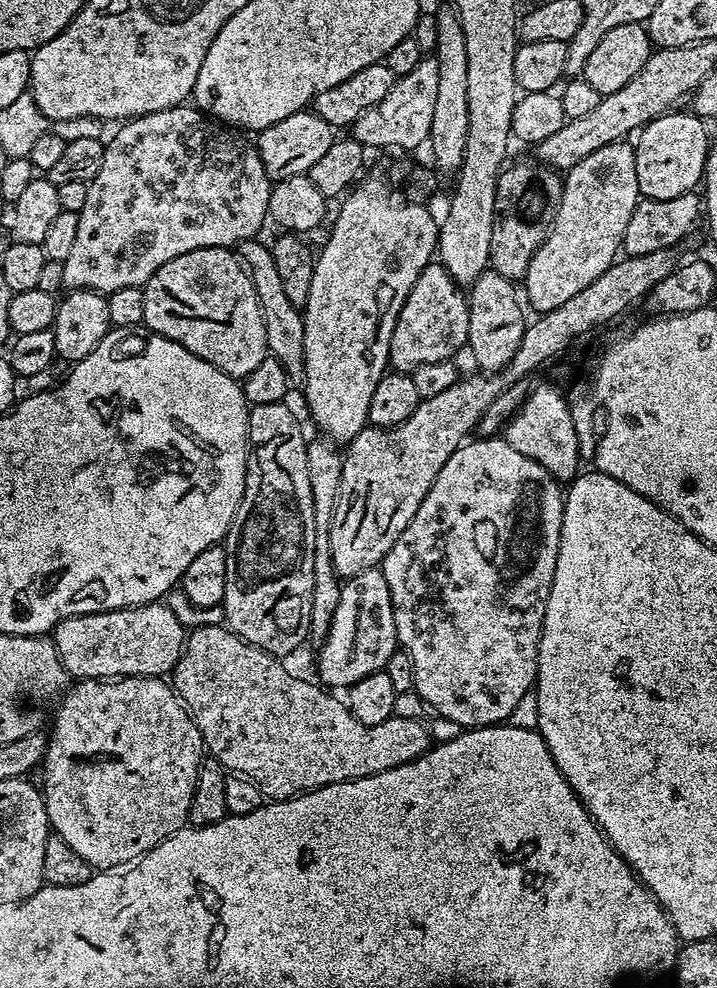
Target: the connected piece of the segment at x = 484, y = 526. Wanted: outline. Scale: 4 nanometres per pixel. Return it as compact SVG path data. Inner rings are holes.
M476 438L460 445L460 449L442 466L438 478L430 486L422 506L414 514L414 518L402 530L402 534L394 542L394 546L384 555L382 571L386 578L386 586L390 586L390 598L396 623L396 639L399 647L408 653L414 666L414 691L429 709L436 711L437 717L459 724L461 729L486 728L500 726L511 717L514 706L522 702L527 692L533 691L536 682L536 658L530 658L530 652L524 652L520 646L522 634L514 634L518 624L514 624L514 616L506 614L498 604L504 604L516 584L532 570L536 554L548 552L548 568L558 560L558 546L562 534L562 514L564 513L564 498L566 492L561 481L555 480L538 462L526 458L526 454L518 454L514 446L510 446L503 438Z

